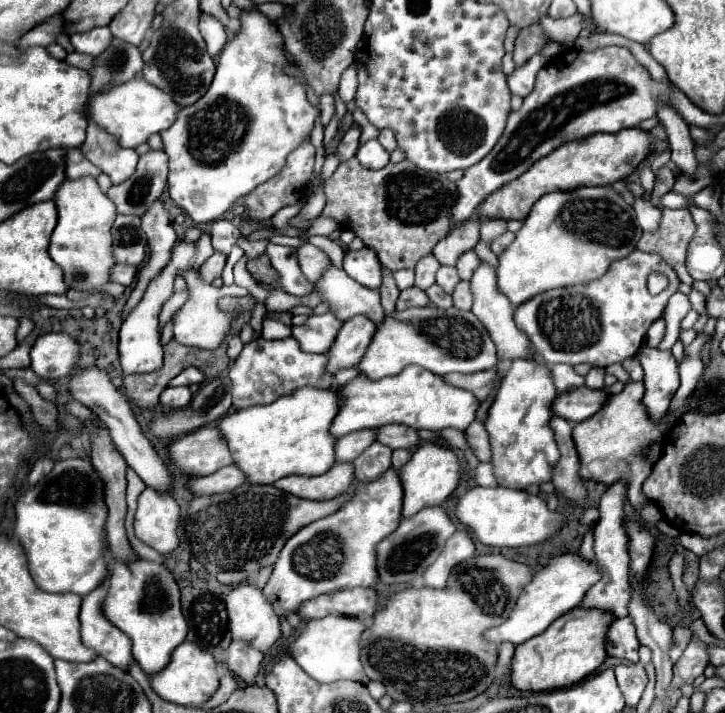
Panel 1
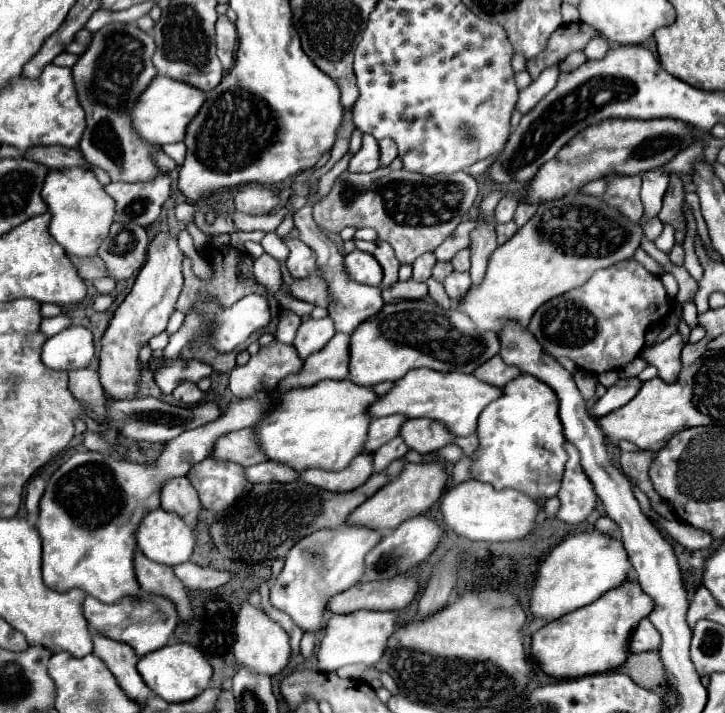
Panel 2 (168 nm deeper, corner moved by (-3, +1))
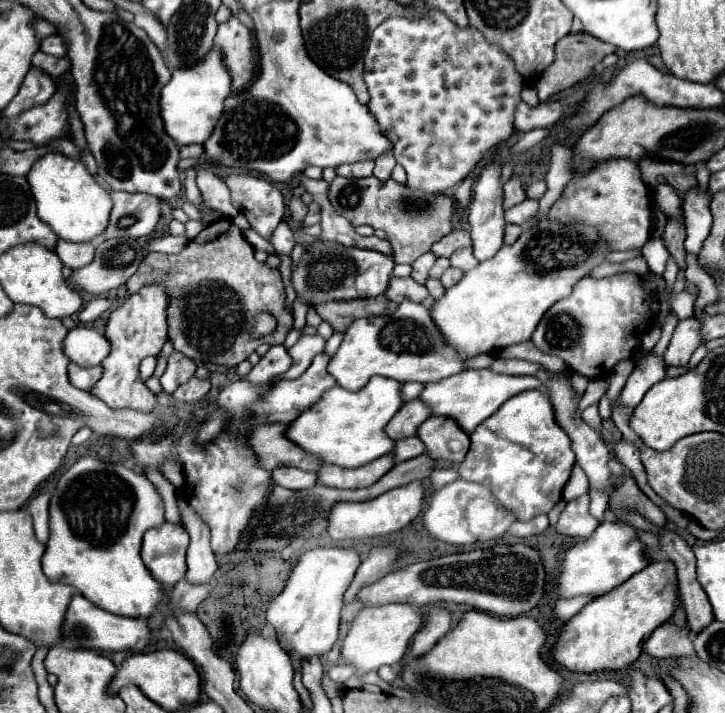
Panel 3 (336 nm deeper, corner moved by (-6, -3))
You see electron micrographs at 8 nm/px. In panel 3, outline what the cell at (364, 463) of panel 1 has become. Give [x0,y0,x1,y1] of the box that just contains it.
[394,436,426,462]

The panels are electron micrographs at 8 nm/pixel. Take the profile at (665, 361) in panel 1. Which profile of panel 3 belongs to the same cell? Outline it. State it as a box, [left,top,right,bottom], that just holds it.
[664,316,706,366]

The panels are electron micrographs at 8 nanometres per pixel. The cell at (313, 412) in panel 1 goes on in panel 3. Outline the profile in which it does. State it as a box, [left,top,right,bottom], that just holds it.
[288,376,404,468]

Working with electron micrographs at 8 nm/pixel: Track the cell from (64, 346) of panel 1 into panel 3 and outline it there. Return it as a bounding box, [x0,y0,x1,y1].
[64,326,110,366]

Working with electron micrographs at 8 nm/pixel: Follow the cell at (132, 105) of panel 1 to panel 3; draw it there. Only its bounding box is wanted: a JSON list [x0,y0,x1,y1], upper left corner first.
[160,46,232,146]

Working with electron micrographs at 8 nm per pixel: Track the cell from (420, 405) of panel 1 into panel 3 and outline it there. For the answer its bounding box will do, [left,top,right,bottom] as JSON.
[420,370,546,432]

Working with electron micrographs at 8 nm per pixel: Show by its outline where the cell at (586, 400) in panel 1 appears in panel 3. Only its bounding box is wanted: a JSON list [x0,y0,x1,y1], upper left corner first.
[620,352,666,406]

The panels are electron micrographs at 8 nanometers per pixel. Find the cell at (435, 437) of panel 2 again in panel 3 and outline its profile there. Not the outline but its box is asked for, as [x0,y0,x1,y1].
[416,416,470,462]

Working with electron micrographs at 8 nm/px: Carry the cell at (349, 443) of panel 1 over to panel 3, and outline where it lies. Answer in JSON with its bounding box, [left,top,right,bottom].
[386,398,432,440]

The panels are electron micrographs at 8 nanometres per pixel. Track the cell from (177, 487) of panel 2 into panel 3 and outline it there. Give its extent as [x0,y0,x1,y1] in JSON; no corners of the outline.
[180,500,218,584]

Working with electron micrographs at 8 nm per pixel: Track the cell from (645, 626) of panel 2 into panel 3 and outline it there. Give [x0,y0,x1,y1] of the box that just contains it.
[644,622,694,658]

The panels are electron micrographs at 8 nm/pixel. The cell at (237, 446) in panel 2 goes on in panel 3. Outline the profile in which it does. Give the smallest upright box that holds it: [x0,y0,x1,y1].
[248,424,322,472]

